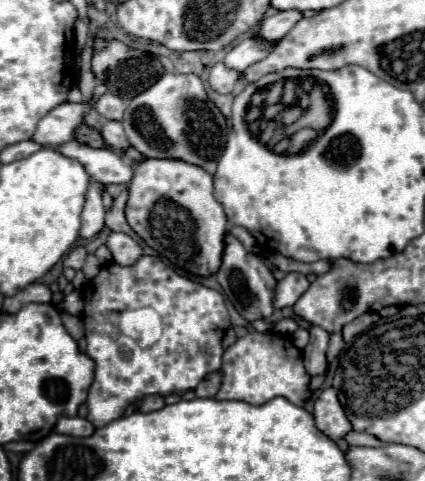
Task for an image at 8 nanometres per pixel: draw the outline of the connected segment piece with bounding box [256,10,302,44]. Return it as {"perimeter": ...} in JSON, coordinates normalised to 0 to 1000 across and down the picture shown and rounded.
{"perimeter":[[[678,21],[678,25],[654,25],[635,37],[621,37],[612,58],[607,58],[607,71],[616,83],[631,83],[631,91],[645,91],[649,83],[659,83],[664,75],[673,75],[682,67],[682,58],[711,37],[706,25],[696,21]]]}

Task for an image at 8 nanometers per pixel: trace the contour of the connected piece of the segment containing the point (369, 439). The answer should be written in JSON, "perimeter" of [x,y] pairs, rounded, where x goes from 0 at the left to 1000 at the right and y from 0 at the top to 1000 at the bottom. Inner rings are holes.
{"perimeter":[[[819,898],[819,906],[809,906],[809,915],[824,923],[824,927],[899,927],[899,919],[871,902],[856,902],[856,898]]]}

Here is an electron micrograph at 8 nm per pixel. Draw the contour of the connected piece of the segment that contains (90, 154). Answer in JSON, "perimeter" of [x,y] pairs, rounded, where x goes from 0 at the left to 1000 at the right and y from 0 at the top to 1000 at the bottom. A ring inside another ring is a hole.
{"perimeter":[[[184,291],[151,295],[127,308],[132,316],[184,333],[216,374],[235,374],[240,383],[301,383],[311,370],[311,345],[292,328],[282,328],[259,308],[216,308]]]}

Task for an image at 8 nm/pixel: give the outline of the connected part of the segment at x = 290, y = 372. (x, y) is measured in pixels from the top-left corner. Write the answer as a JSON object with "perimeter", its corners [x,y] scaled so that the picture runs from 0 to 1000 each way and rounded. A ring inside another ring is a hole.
{"perimeter":[[[588,690],[560,703],[532,732],[522,748],[522,802],[508,819],[513,832],[565,832],[593,844],[626,840],[640,827],[673,827],[687,840],[715,840],[729,827],[725,794],[729,782],[706,748],[706,728],[687,715],[682,699],[649,690]]]}

